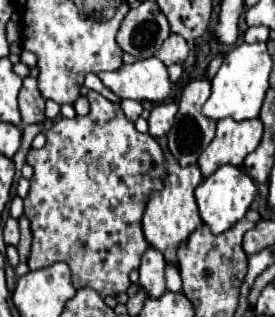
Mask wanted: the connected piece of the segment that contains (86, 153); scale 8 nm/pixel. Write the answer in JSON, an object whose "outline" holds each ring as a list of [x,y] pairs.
{"outline":[[[90,91],[88,93],[88,101],[90,101],[90,113],[86,117],[74,117],[74,119],[58,119],[48,131],[46,131],[46,145],[42,149],[30,149],[28,153],[28,163],[32,165],[34,169],[34,175],[30,179],[30,191],[24,199],[24,211],[32,223],[32,251],[30,251],[30,257],[28,257],[28,267],[34,271],[34,269],[42,269],[42,267],[48,267],[52,263],[66,263],[72,271],[72,285],[76,289],[82,289],[82,287],[92,287],[96,289],[102,297],[106,295],[112,295],[116,297],[118,293],[124,293],[128,287],[130,287],[130,271],[132,269],[138,269],[140,267],[140,257],[144,255],[144,251],[148,249],[148,243],[144,241],[144,233],[140,229],[140,221],[142,221],[142,215],[144,215],[144,209],[146,209],[146,203],[150,199],[150,193],[152,191],[160,191],[164,187],[164,177],[166,177],[166,159],[164,159],[164,153],[162,153],[162,147],[158,145],[158,141],[146,133],[138,133],[134,123],[132,121],[126,121],[126,115],[122,113],[120,105],[116,103],[110,103],[106,101],[102,95]]]}

